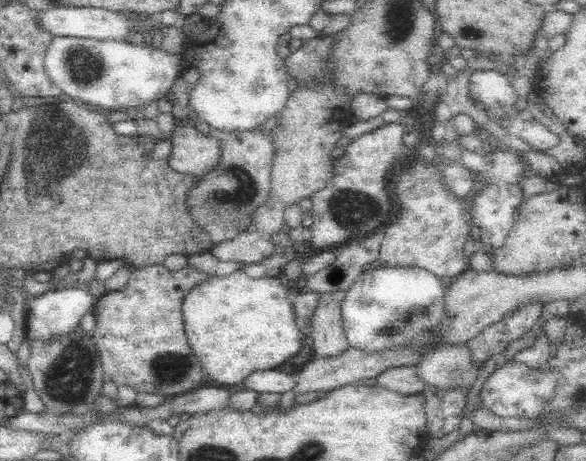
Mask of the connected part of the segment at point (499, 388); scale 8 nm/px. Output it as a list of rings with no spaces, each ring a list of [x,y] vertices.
[[[515,360],[501,364],[489,375],[480,391],[481,406],[502,418],[533,418],[542,416],[545,406],[552,398],[556,374],[545,364],[541,368],[529,368]]]

